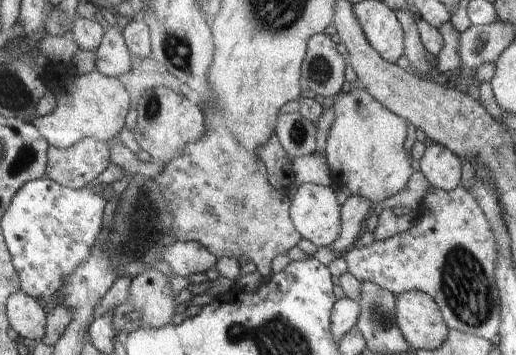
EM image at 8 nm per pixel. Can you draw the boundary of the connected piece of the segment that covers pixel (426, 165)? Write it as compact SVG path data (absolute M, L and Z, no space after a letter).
M428 142L419 163L421 173L429 180L431 186L450 192L462 183L462 161L441 144Z

